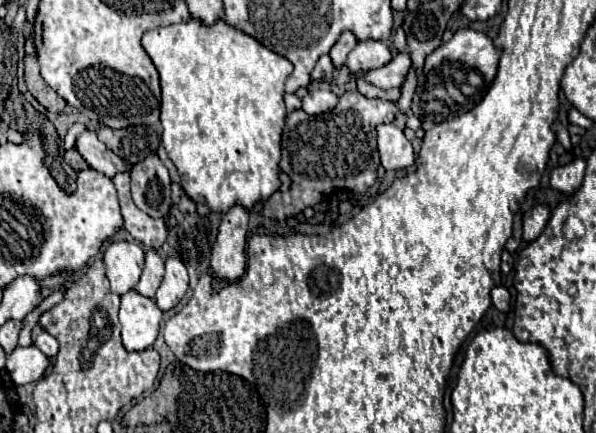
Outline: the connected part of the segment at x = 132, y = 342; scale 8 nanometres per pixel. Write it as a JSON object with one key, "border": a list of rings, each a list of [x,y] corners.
{"border":[[[130,290],[122,296],[120,304],[120,324],[122,324],[122,344],[126,350],[148,350],[154,346],[160,330],[162,310],[152,298],[140,296]]]}

